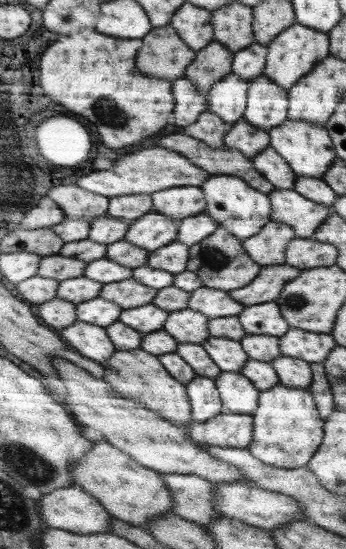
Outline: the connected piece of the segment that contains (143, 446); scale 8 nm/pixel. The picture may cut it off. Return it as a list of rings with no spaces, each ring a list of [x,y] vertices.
[[[54,357],[52,359],[52,366],[56,368],[60,380],[64,383],[65,392],[68,395],[66,398],[67,408],[73,413],[76,421],[82,427],[90,427],[102,432],[104,441],[107,441],[110,445],[114,445],[120,452],[127,453],[128,456],[132,456],[138,464],[144,465],[146,468],[151,468],[160,473],[164,474],[192,474],[205,480],[213,482],[238,482],[243,481],[243,477],[239,474],[236,466],[230,466],[214,456],[210,456],[208,452],[204,452],[193,442],[188,436],[188,429],[184,429],[183,426],[175,426],[169,424],[166,420],[163,420],[160,416],[157,416],[152,410],[140,406],[140,402],[136,402],[134,399],[128,400],[127,397],[121,397],[115,389],[112,388],[111,384],[106,384],[104,379],[94,378],[92,374],[88,374],[86,370],[74,366],[74,363],[68,362],[67,359],[62,357]]]

